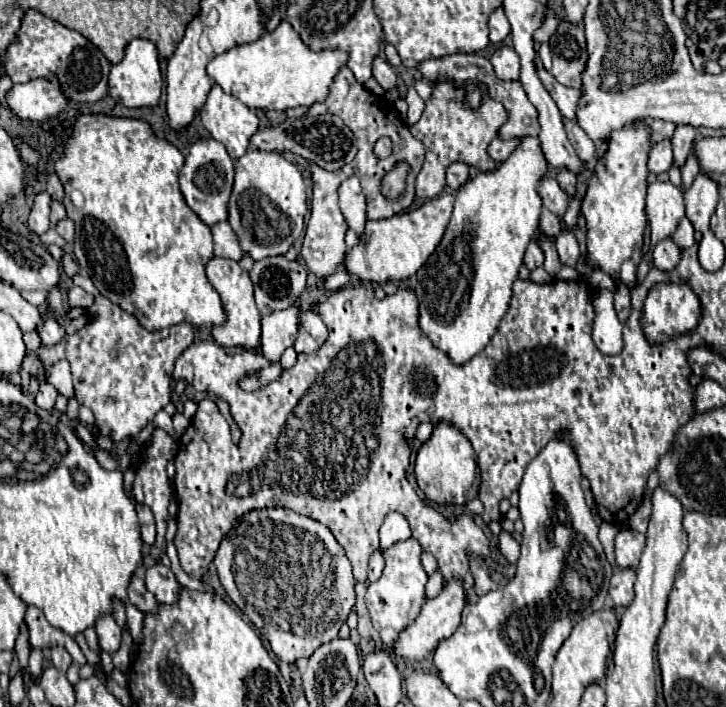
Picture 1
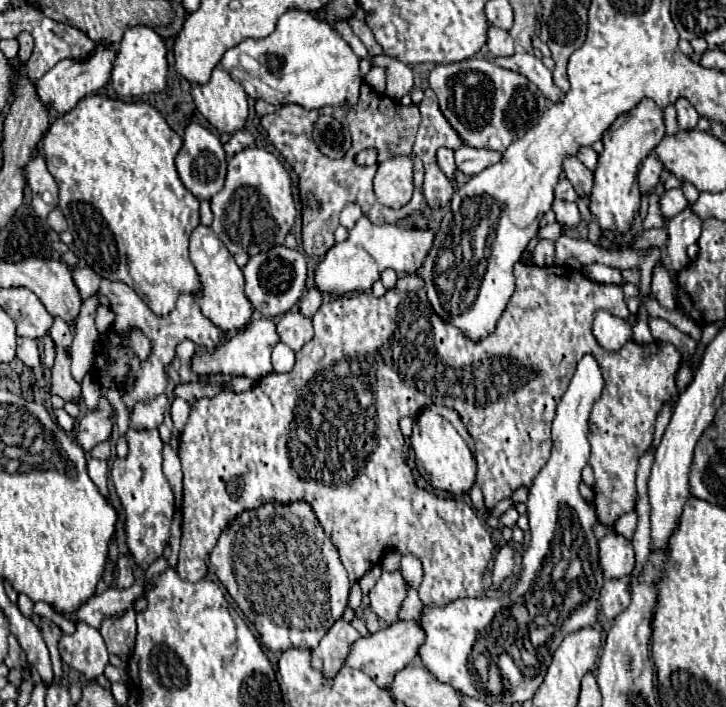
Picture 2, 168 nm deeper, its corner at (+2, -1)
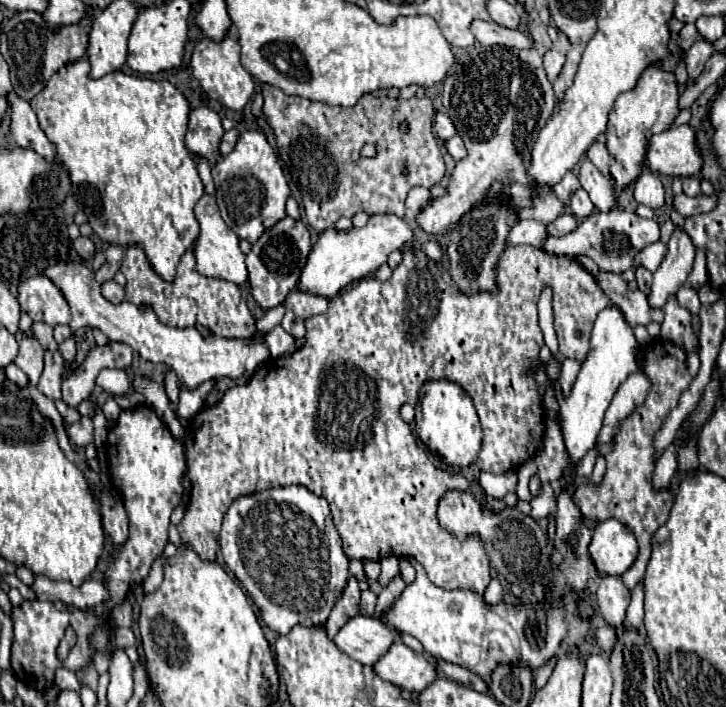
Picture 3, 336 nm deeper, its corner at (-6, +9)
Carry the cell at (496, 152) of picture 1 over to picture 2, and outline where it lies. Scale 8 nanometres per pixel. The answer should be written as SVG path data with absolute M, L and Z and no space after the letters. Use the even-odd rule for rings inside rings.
M462 144L454 152L454 160L456 160L456 170L460 170L466 176L474 176L474 174L482 172L484 168L496 164L500 160L500 154L488 152L482 148L468 148L466 144Z

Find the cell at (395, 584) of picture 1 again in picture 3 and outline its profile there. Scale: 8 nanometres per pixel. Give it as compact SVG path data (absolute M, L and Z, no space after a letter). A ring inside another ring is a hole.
M388 556L384 560L380 560L382 564L382 572L380 572L380 584L382 586L388 586L396 576L400 576L400 562L396 556Z

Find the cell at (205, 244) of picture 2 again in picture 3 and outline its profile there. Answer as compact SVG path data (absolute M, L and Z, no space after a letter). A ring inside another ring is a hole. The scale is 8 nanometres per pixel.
M204 194L198 200L194 212L196 212L196 220L200 222L200 234L198 234L198 240L194 246L198 272L208 278L220 278L220 280L232 282L236 286L246 286L246 282L248 282L248 272L246 272L246 264L244 264L246 256L238 248L238 236L224 224L214 196Z

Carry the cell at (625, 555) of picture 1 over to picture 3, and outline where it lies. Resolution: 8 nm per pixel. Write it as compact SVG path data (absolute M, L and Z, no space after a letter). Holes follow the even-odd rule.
M610 518L594 528L590 558L602 574L622 576L634 564L636 554L636 538L624 524Z

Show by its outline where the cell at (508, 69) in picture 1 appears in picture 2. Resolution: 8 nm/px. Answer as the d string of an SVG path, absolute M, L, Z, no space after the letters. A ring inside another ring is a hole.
M488 24L486 46L492 56L512 56L512 52L514 52L514 40L512 40L510 32L504 28L498 28L494 24Z

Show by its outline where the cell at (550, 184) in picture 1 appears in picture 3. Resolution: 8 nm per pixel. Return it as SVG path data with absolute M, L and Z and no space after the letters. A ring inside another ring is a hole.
M582 188L572 196L570 210L572 210L572 214L574 214L576 218L588 218L588 216L592 214L594 204L592 204L592 200L588 198L588 194L586 194Z

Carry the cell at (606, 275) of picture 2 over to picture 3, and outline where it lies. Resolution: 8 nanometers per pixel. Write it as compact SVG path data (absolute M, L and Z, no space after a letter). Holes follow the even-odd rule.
M654 242L652 246L646 246L644 250L640 250L640 254L636 254L636 262L632 262L632 266L634 266L634 270L636 270L636 266L644 266L646 270L654 272L660 266L664 254L666 254L666 244Z

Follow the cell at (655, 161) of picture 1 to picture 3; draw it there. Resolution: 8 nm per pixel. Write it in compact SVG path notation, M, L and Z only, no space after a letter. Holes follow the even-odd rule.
M646 170L634 182L634 198L638 204L646 204L650 208L660 208L664 204L664 188L658 174Z

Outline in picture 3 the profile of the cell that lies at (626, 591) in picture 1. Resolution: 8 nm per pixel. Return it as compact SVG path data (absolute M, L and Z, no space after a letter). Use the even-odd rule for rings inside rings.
M604 576L596 590L600 614L610 626L620 626L626 618L626 608L630 604L630 590L620 582L620 576Z

